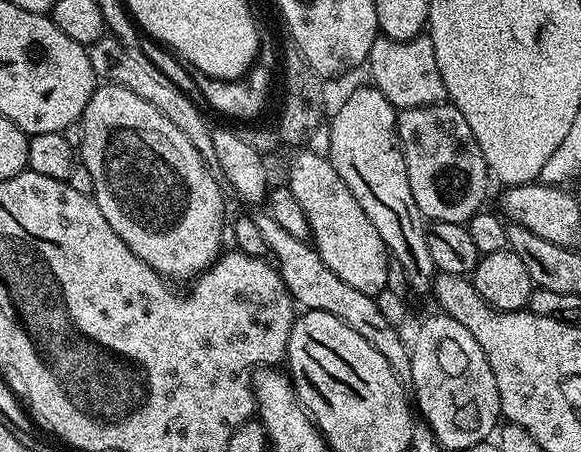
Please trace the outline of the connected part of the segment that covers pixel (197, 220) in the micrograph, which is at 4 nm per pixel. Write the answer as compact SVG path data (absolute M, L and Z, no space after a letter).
M101 84L94 90L79 123L83 140L79 147L80 161L91 172L93 181L92 199L107 224L115 228L119 240L139 256L162 278L189 278L193 280L223 250L221 229L225 226L225 198L223 188L215 182L203 157L195 150L190 140L163 114L143 97L123 86Z

